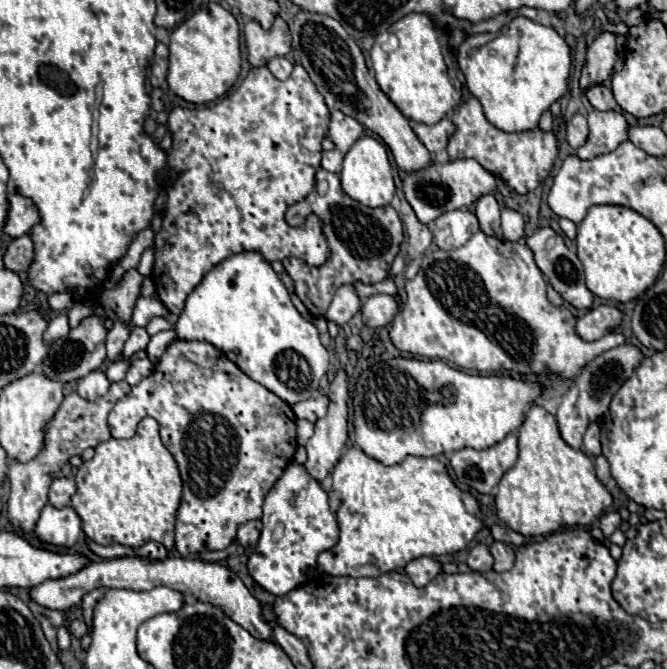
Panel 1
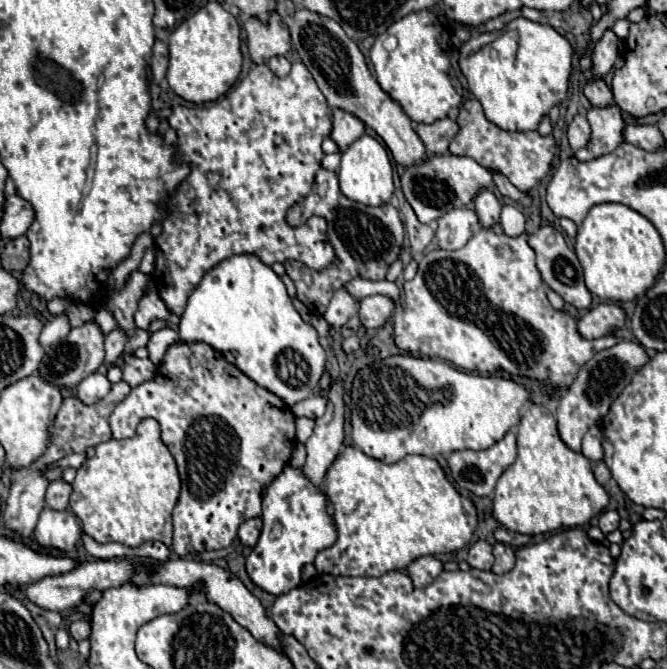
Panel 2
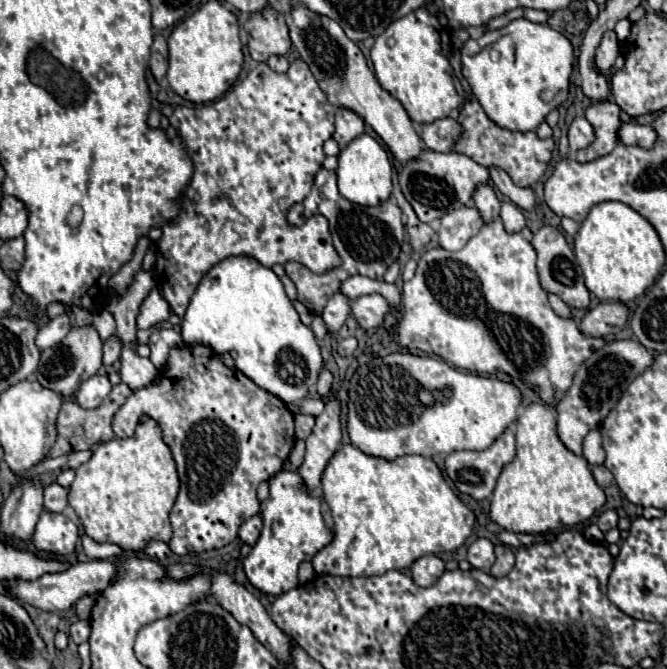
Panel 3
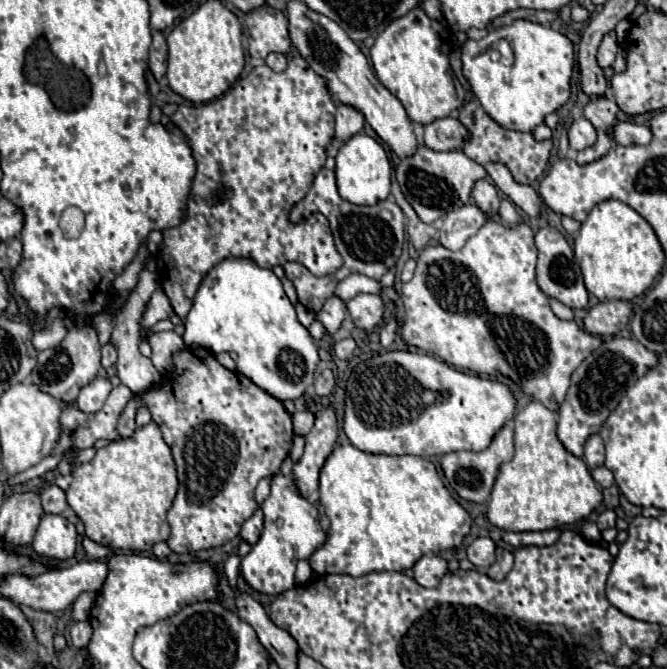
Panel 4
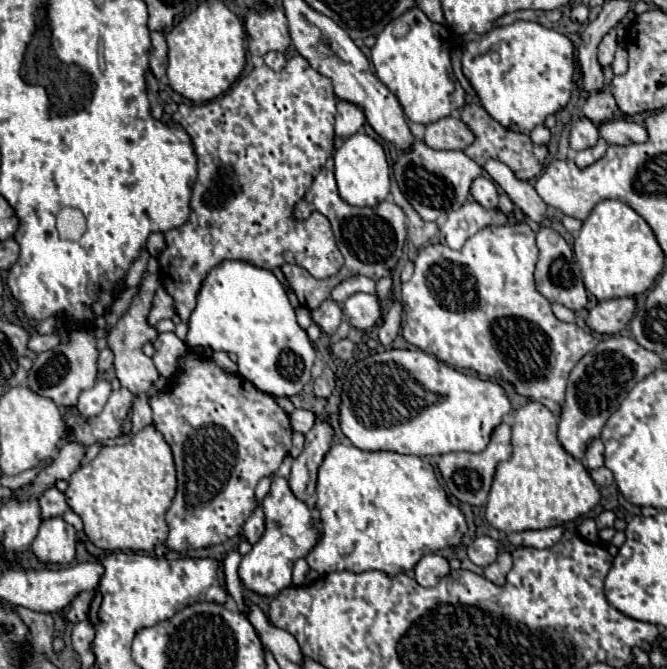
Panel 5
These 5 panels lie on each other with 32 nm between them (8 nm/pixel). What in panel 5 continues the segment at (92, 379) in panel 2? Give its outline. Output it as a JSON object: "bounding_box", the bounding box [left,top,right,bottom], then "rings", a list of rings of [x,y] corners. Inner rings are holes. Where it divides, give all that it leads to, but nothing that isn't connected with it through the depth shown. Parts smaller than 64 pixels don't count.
{"bounding_box":[76,378,112,416],"rings":[[[98,378],[96,384],[90,388],[90,390],[84,390],[78,398],[78,406],[76,410],[82,414],[82,416],[98,416],[110,396],[112,388],[106,380]]]}

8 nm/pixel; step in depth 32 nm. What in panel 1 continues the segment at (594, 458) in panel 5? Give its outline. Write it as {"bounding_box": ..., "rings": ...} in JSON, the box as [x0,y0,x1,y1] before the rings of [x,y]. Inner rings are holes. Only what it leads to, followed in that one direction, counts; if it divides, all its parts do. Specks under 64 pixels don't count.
{"bounding_box":[584,424,600,458],"rings":[[[592,424],[588,428],[588,432],[584,434],[584,452],[592,458],[600,456],[600,426],[598,424]]]}

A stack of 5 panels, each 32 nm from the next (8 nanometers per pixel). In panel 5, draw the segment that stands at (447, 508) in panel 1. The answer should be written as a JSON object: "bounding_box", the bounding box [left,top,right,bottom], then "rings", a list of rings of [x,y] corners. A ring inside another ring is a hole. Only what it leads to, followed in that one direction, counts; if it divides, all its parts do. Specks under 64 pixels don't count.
{"bounding_box":[306,444,468,576],"rings":[[[332,444],[326,452],[318,468],[316,510],[320,516],[320,540],[308,552],[306,562],[320,576],[340,570],[378,570],[388,576],[396,576],[396,572],[410,572],[422,556],[448,546],[458,546],[468,530],[462,512],[448,502],[432,466],[424,458],[384,450],[368,452],[352,444]]]}

